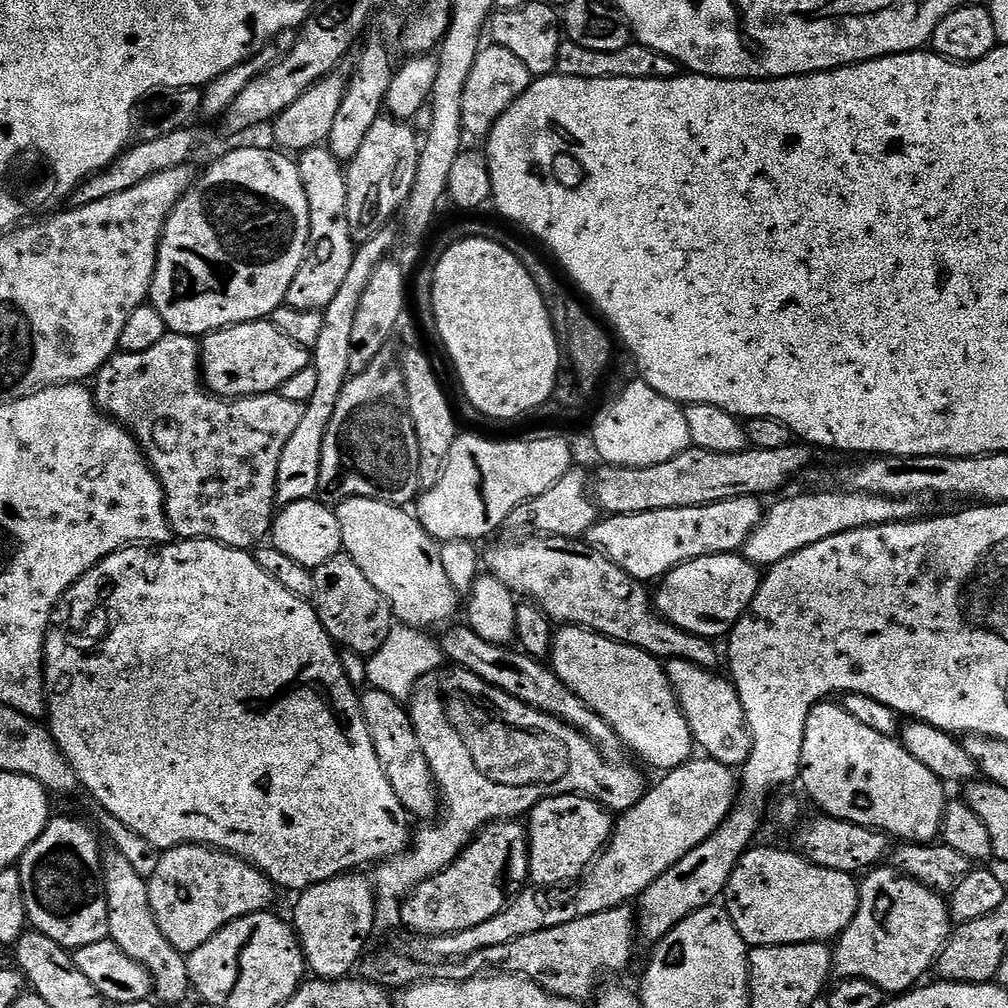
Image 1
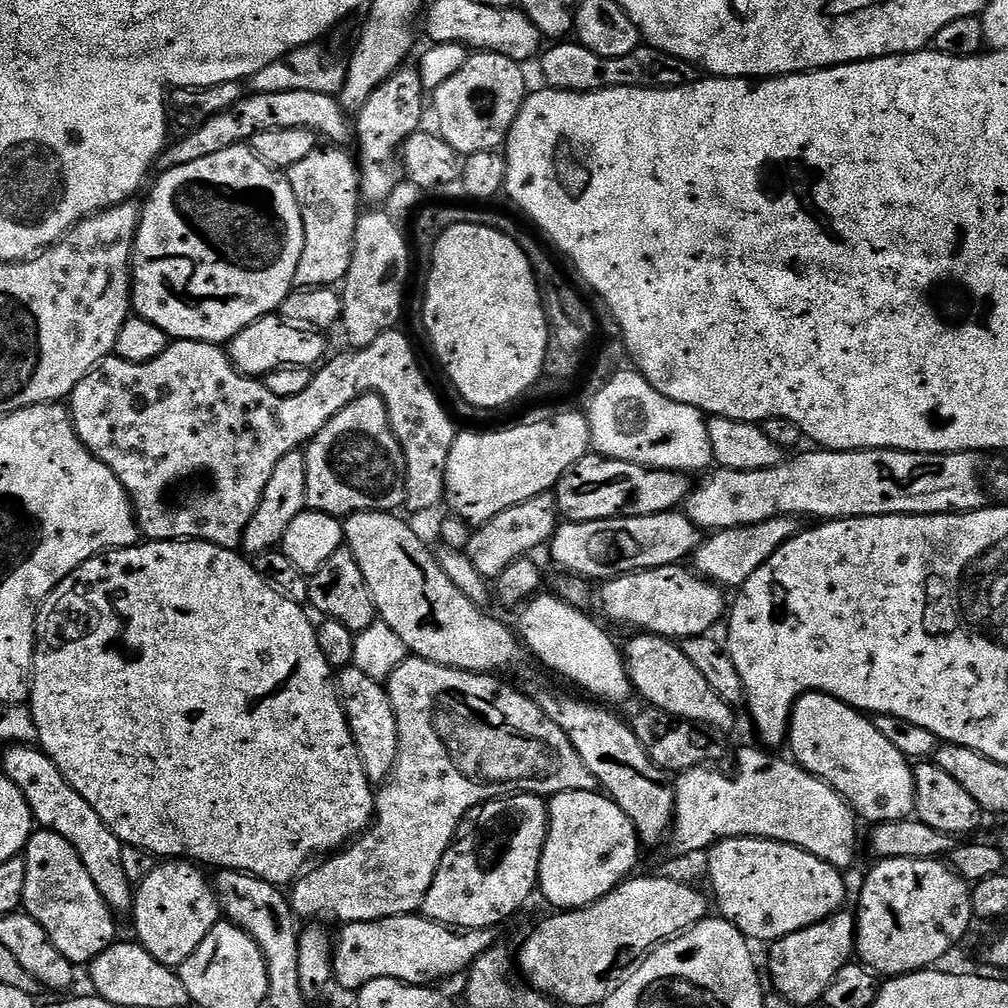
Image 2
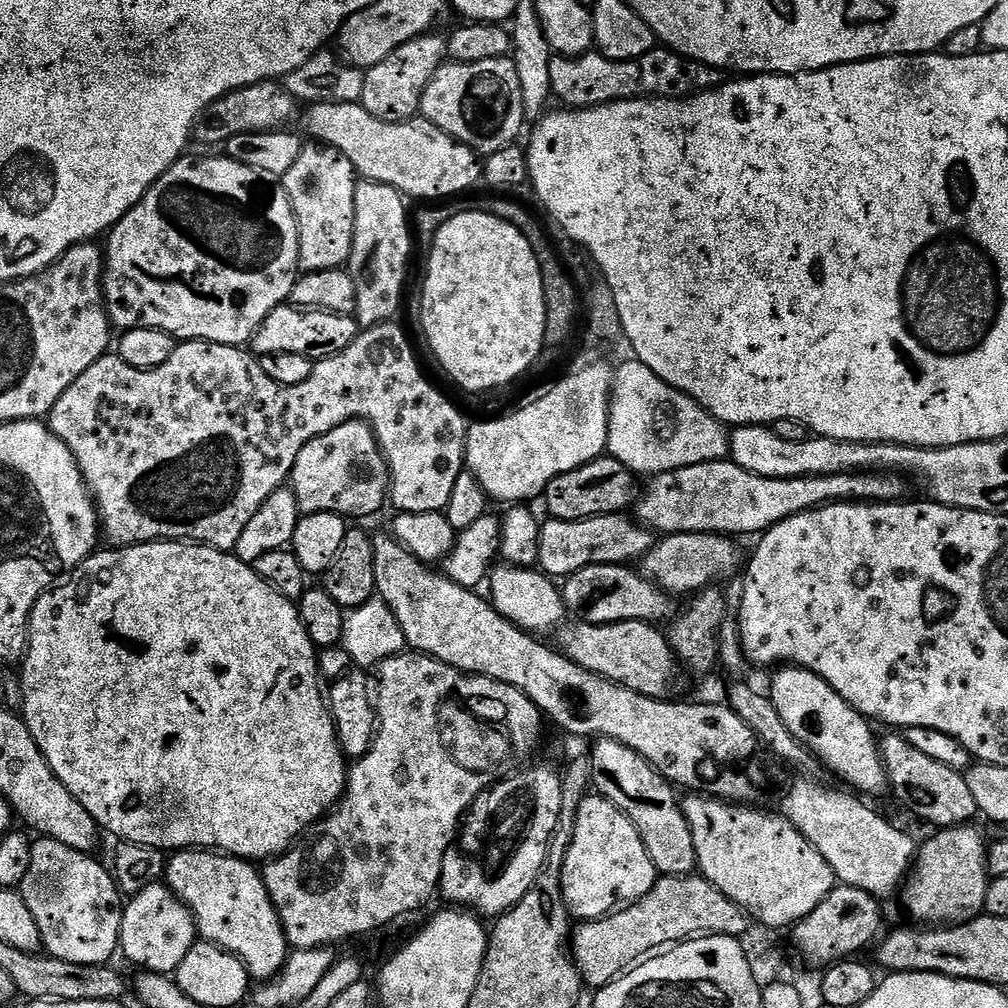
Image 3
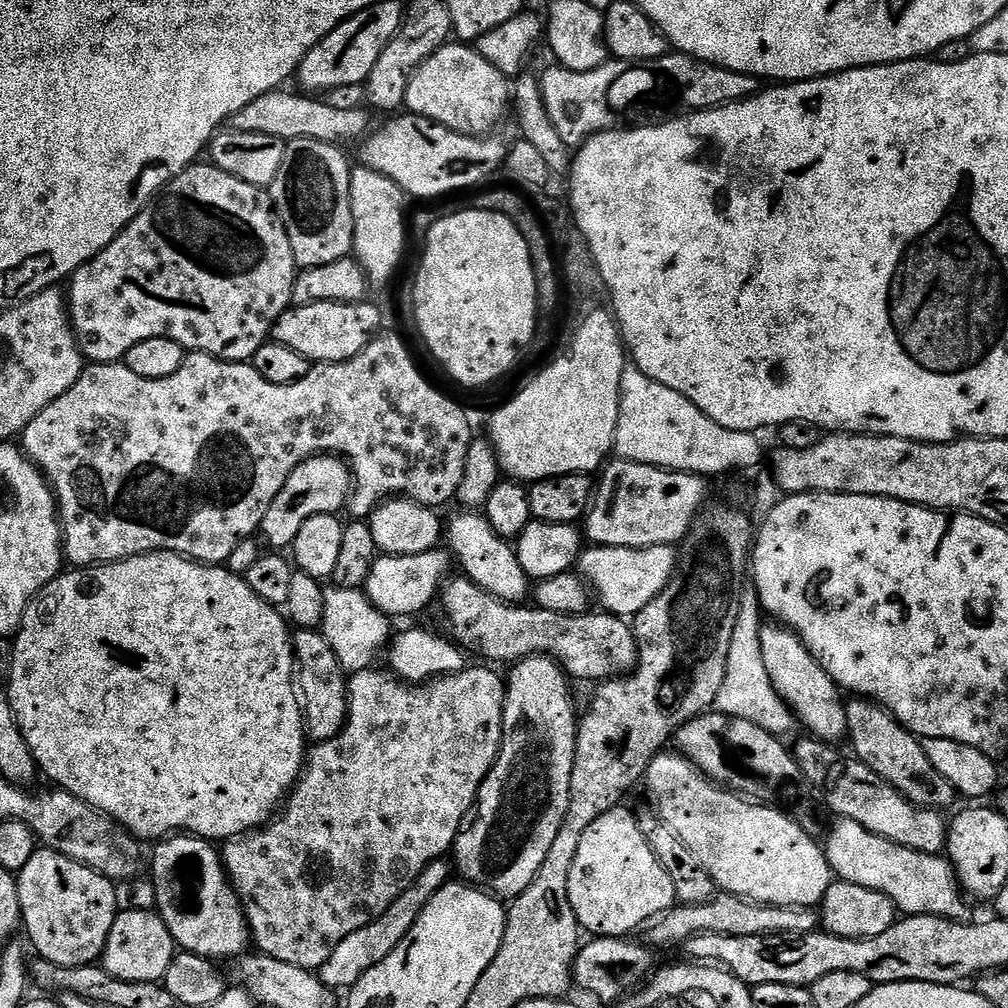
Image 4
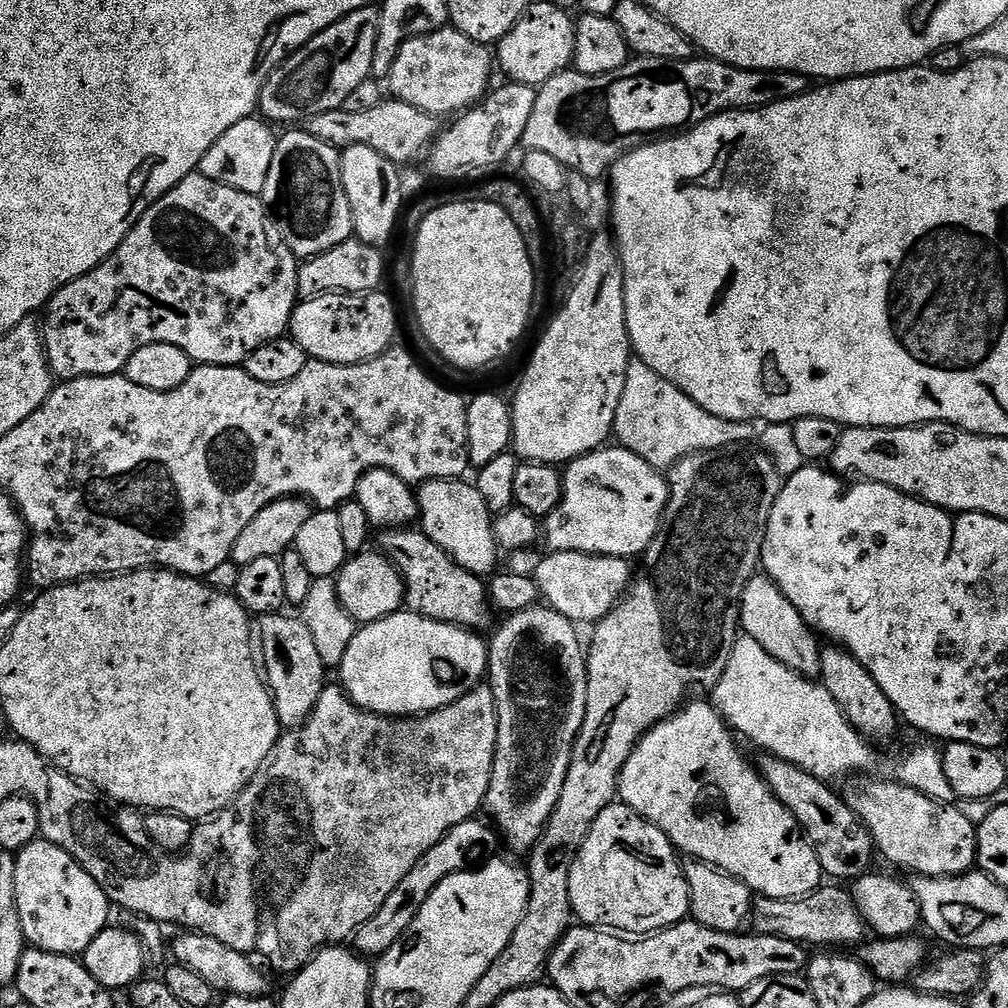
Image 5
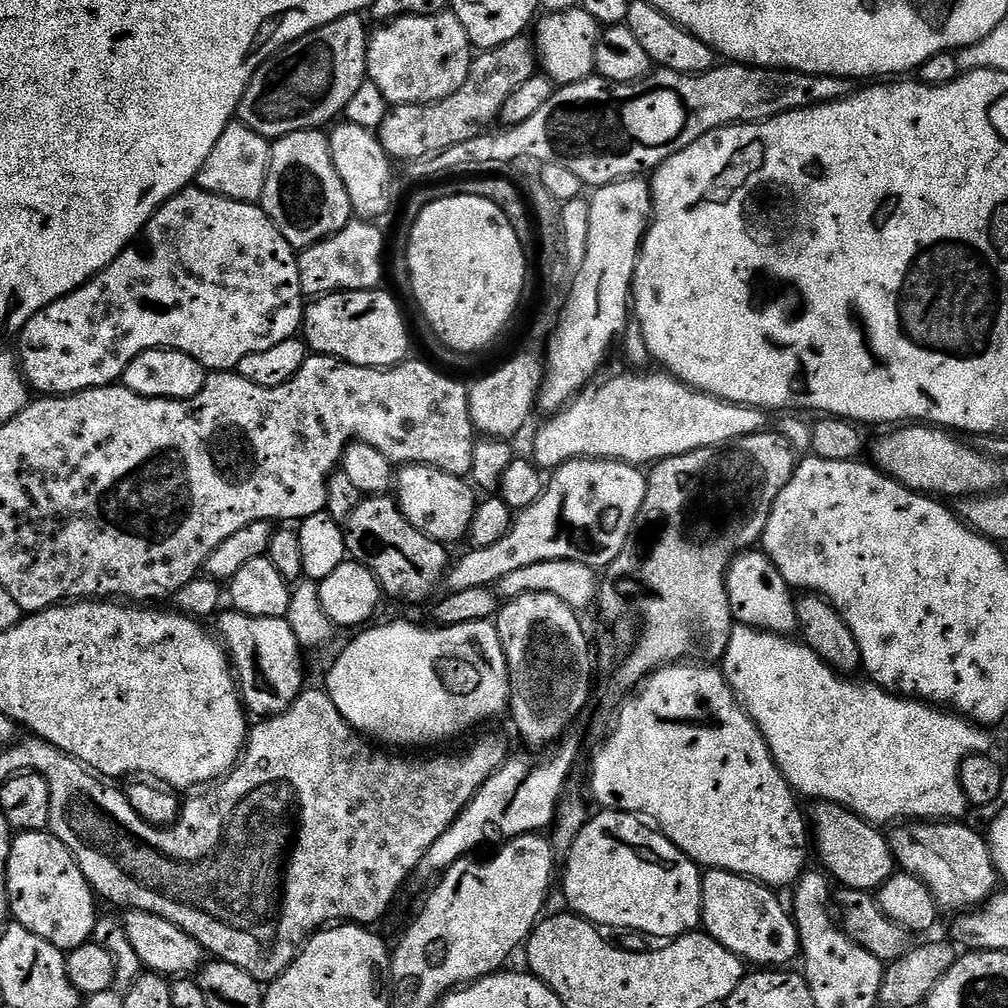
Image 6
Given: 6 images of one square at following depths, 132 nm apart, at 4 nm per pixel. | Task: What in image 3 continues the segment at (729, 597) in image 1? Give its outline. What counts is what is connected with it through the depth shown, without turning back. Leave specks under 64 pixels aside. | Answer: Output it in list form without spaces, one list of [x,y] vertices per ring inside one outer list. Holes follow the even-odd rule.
[[[599,564],[586,566],[567,577],[562,584],[562,595],[565,609],[572,612],[577,621],[585,624],[617,624],[618,622],[634,622],[647,620],[649,622],[667,621],[673,615],[674,609],[669,593],[656,587],[651,580],[631,572],[631,567],[623,564]]]

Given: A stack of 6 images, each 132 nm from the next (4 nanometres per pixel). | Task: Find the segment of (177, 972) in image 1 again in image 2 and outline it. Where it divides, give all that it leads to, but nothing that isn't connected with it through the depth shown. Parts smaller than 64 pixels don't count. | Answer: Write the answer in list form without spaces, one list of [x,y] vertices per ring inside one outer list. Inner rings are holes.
[[[13,744],[11,748],[3,749],[2,756],[2,770],[8,775],[10,782],[14,782],[14,786],[22,790],[32,811],[33,821],[41,829],[62,834],[62,838],[66,838],[66,842],[74,846],[78,858],[82,858],[82,866],[86,866],[86,874],[90,874],[94,886],[98,886],[98,894],[102,894],[113,913],[131,913],[134,885],[126,876],[125,863],[122,860],[122,850],[126,845],[112,833],[106,822],[102,822],[102,818],[98,818],[98,810],[94,810],[94,806],[90,806],[90,802],[86,802],[86,798],[82,798],[82,794],[78,794],[78,790],[74,790],[70,782],[66,782],[58,766],[54,766],[51,758],[39,747],[32,744]]]

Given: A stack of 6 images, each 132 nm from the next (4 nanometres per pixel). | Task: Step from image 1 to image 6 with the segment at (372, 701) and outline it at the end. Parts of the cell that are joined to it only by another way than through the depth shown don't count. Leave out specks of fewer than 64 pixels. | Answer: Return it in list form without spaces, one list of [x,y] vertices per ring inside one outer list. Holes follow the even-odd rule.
[[[224,610],[215,617],[214,623],[230,657],[245,709],[256,718],[276,716],[286,711],[306,687],[304,660],[300,657],[302,647],[287,619],[283,616],[258,618],[244,612]]]

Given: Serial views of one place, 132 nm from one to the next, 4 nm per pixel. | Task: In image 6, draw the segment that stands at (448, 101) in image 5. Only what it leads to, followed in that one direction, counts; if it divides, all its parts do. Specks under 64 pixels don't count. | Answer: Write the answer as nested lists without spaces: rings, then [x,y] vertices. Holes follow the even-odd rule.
[[[451,10],[436,12],[432,16],[398,16],[379,25],[380,28],[368,38],[368,74],[367,79],[378,90],[382,90],[389,105],[432,104],[446,98],[462,86],[470,72],[474,59],[474,49],[466,34],[466,26],[458,22]]]

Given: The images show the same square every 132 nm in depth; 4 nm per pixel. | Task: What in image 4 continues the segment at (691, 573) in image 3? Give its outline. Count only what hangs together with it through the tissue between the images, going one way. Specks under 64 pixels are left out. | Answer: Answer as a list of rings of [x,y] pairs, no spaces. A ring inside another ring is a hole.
[[[602,544],[588,546],[581,551],[578,572],[603,611],[621,618],[634,618],[672,581],[677,559],[677,549],[671,544],[649,548]]]

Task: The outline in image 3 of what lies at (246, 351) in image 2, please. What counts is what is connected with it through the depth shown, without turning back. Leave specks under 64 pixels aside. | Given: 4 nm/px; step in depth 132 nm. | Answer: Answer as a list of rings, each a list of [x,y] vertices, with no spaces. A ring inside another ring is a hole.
[[[285,302],[264,319],[262,326],[252,335],[250,348],[257,357],[270,354],[302,354],[315,362],[346,350],[346,346],[350,346],[350,342],[354,342],[354,338],[359,336],[361,331],[355,315],[330,314],[313,308],[305,310]]]

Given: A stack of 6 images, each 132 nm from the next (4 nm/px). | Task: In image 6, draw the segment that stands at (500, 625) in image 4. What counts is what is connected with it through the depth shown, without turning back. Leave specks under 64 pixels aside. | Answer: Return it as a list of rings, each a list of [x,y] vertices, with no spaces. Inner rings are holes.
[[[391,495],[364,496],[360,504],[343,521],[344,545],[348,556],[357,564],[366,566],[370,574],[380,583],[380,591],[385,597],[393,596],[396,600],[424,600],[432,592],[436,583],[445,579],[450,567],[448,560],[449,549],[438,540],[430,539],[422,530],[410,526],[410,522],[404,517],[400,505]]]

